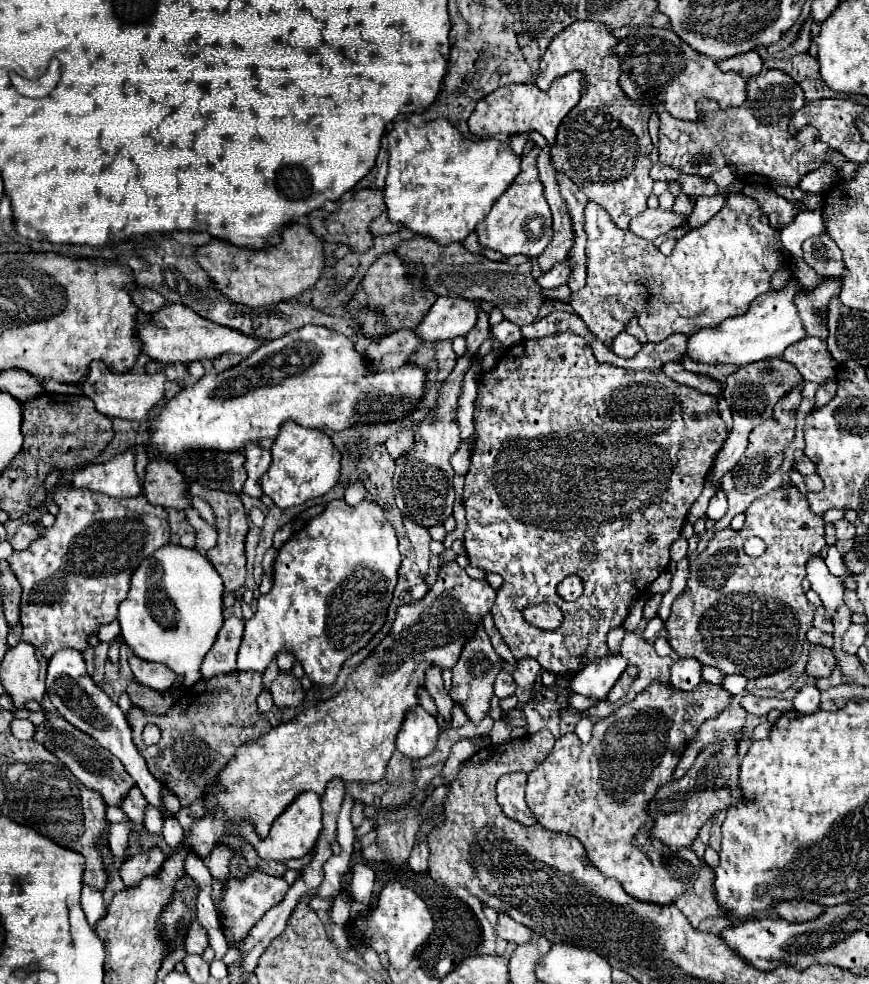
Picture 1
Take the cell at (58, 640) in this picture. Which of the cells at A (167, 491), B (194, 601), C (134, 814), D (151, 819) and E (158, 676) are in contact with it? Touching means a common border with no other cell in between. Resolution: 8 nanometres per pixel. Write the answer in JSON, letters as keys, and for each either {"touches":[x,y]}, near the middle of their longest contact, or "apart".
{"A":{"touches":[153,504]},"B":{"touches":[134,573]},"C":"apart","D":"apart","E":"apart"}

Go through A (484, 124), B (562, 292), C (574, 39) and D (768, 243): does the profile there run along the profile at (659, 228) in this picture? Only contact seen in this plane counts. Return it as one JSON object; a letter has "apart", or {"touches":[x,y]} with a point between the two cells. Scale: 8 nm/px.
{"A":"apart","B":"apart","C":{"touches":[635,216]},"D":{"touches":[639,236]}}

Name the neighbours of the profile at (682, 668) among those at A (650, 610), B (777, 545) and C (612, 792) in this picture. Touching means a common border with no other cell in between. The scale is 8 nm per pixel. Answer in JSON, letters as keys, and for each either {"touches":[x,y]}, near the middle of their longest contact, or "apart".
{"A":"apart","B":{"touches":[689,657]},"C":{"touches":[684,691]}}

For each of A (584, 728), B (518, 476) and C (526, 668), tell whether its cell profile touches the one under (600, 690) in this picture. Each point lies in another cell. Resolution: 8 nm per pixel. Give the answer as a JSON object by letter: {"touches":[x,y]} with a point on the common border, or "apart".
{"A":"apart","B":{"touches":[591,661]},"C":"apart"}

